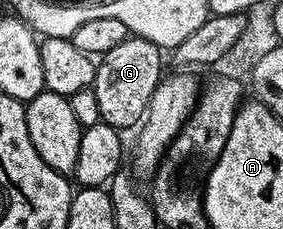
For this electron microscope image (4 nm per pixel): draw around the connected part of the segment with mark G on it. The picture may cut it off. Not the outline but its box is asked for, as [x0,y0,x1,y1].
[92,36,164,130]

